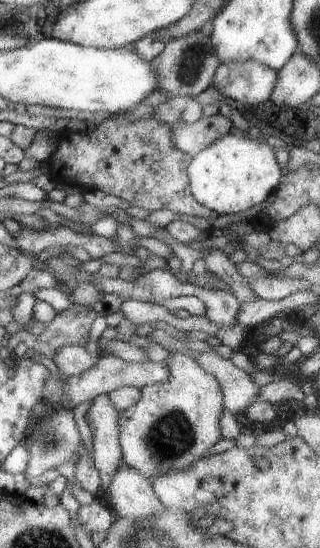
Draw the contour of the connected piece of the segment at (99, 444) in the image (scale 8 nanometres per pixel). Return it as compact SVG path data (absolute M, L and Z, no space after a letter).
M100 394L92 398L84 419L92 435L92 458L100 477L98 493L106 494L106 487L122 462L118 441L118 411L112 407L106 394Z

